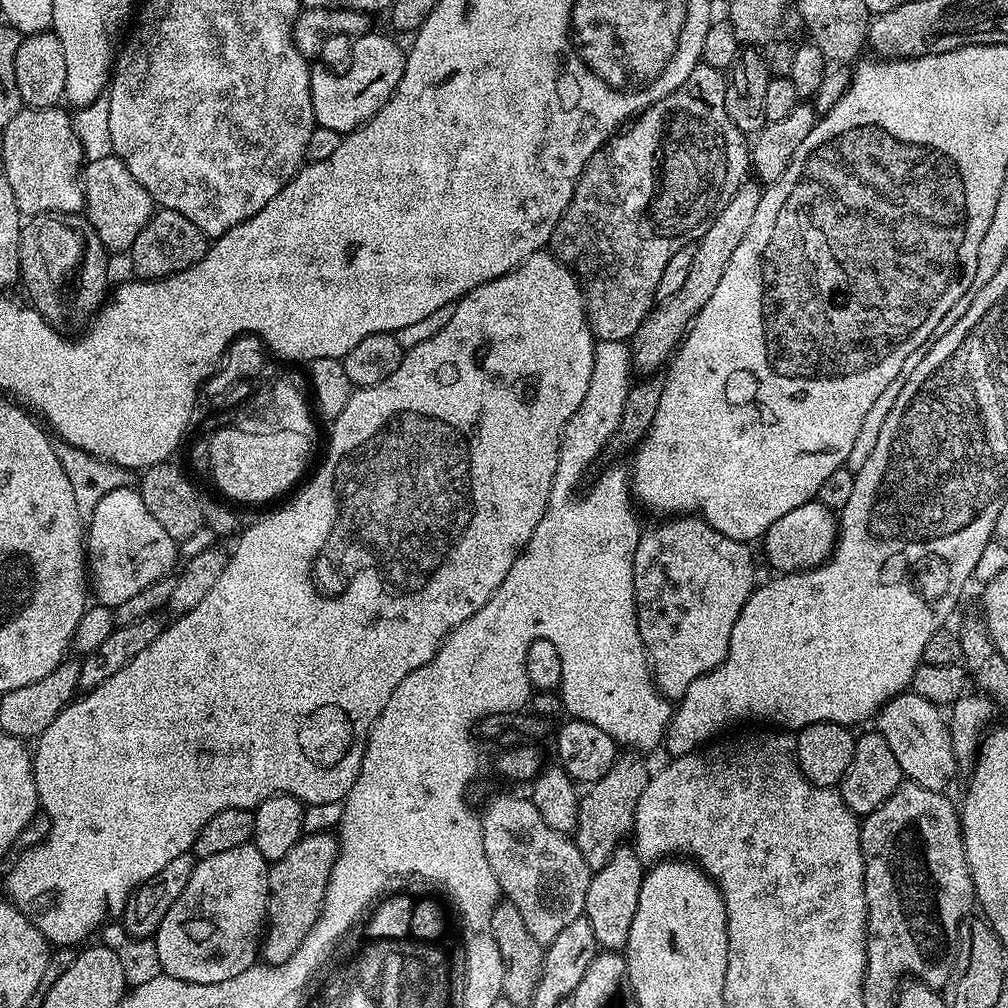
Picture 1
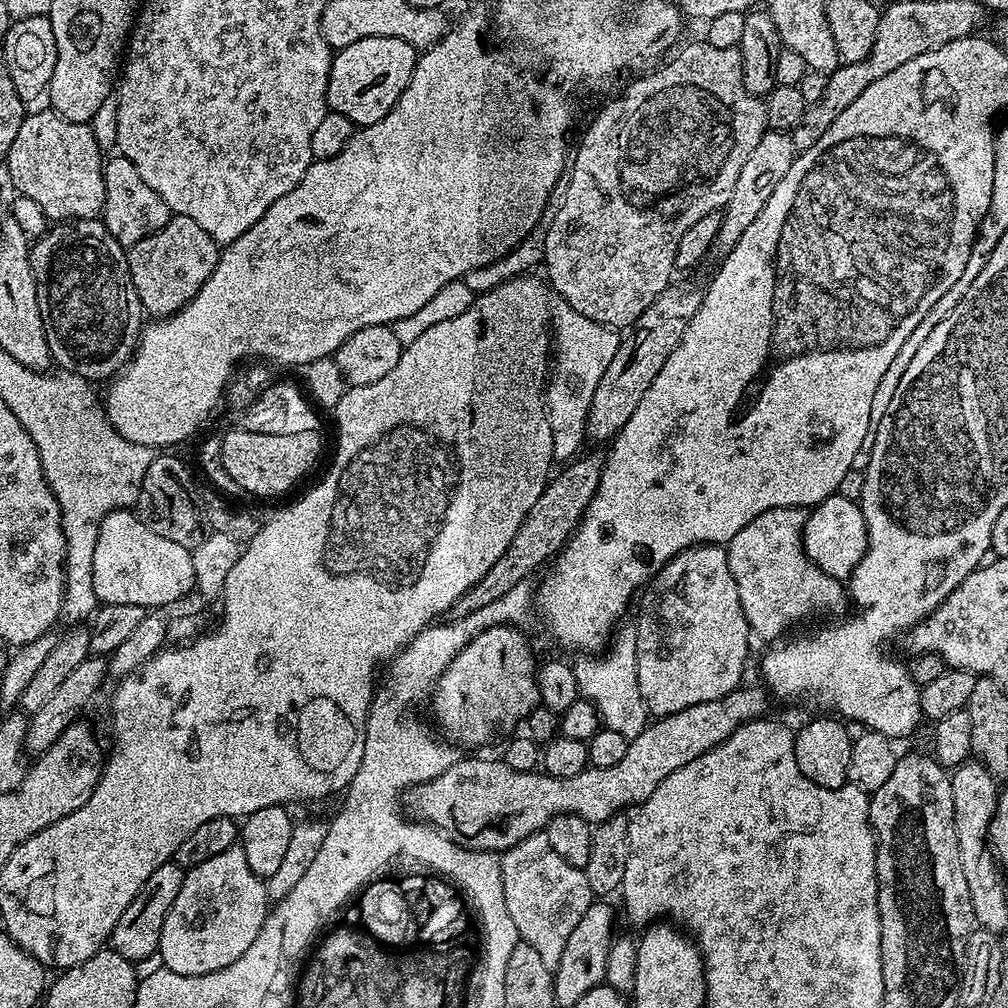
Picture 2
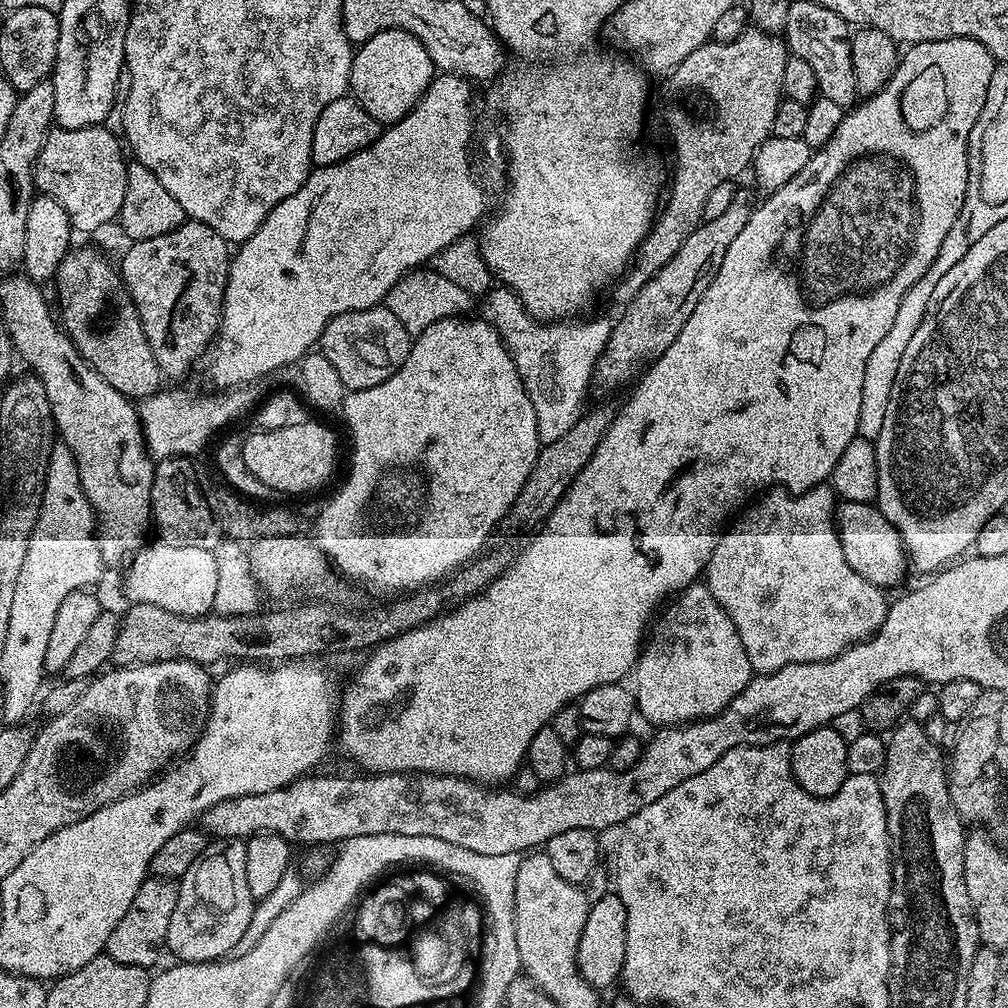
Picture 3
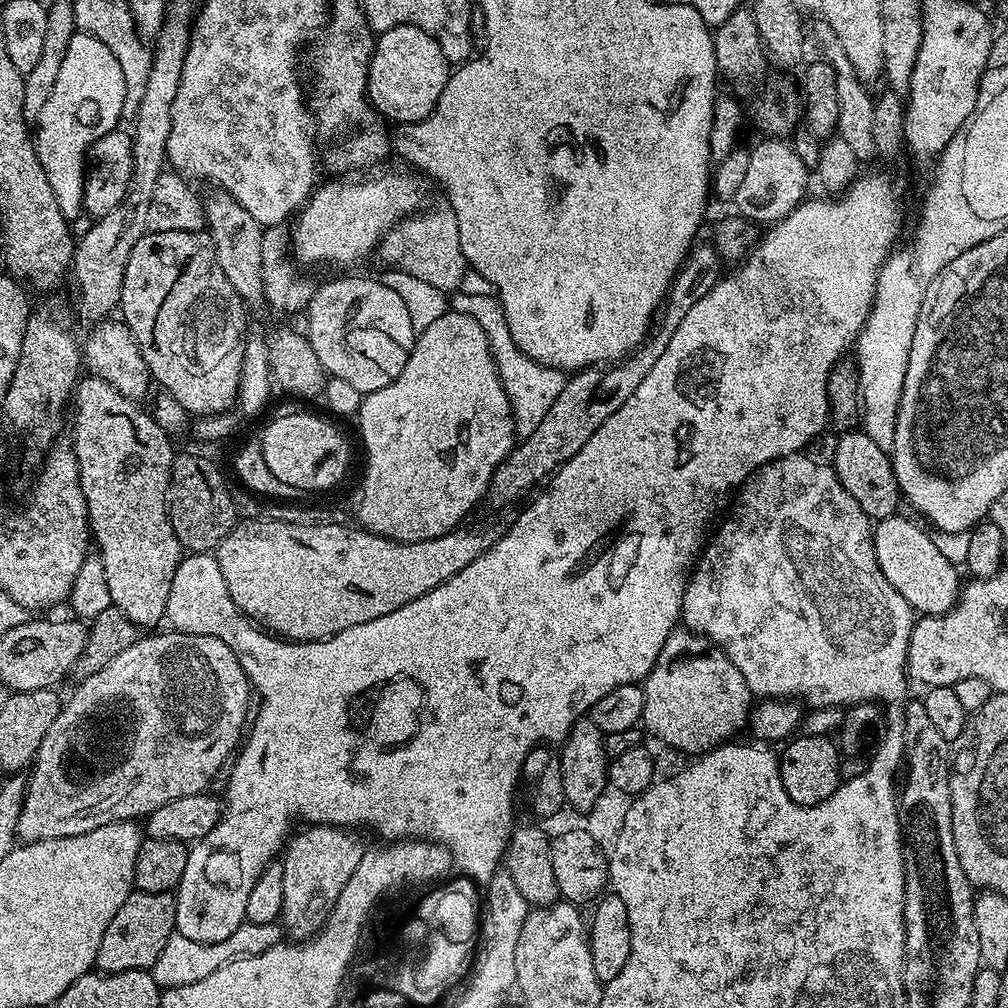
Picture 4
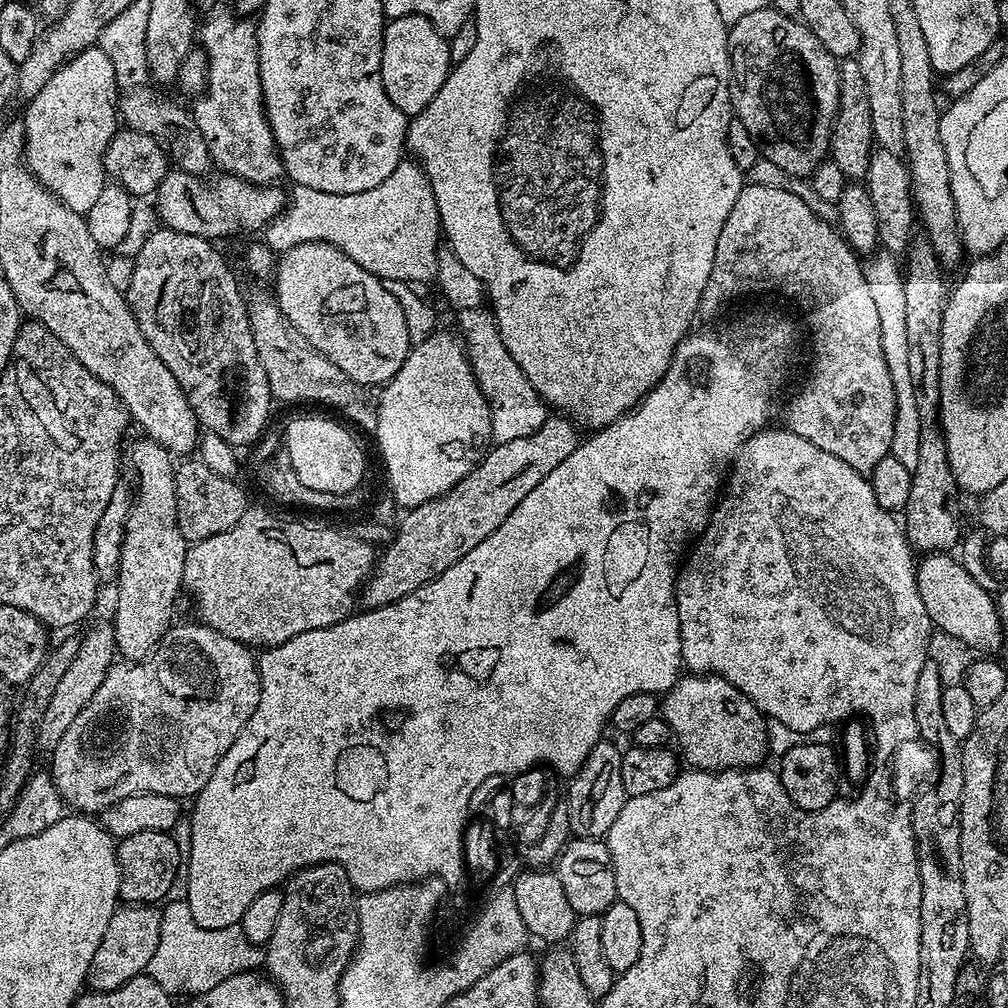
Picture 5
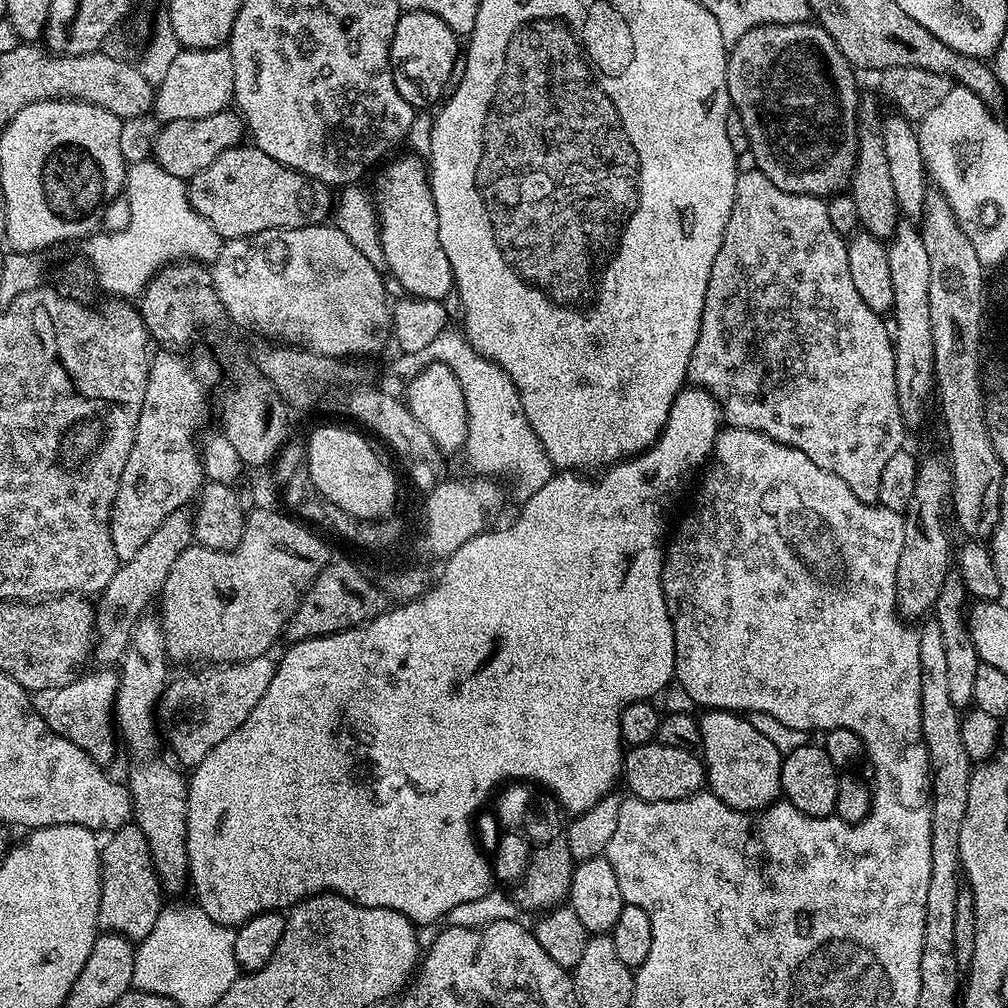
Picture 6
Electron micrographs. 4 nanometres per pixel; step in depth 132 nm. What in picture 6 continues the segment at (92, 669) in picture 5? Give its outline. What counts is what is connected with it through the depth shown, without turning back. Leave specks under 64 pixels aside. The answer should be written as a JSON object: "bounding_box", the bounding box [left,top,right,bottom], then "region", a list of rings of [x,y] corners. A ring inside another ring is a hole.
{"bounding_box":[94,507,194,665],"region":[[[187,507],[174,510],[174,514],[170,514],[166,522],[162,522],[162,526],[150,534],[150,539],[138,549],[138,554],[121,563],[114,578],[110,578],[104,591],[99,593],[94,604],[94,656],[101,660],[101,665],[115,665],[124,657],[137,620],[149,609],[148,603],[151,600],[153,603],[159,597],[166,574],[170,574],[170,566],[174,566],[178,554],[182,554],[182,550],[194,542],[192,517],[193,513]]]}

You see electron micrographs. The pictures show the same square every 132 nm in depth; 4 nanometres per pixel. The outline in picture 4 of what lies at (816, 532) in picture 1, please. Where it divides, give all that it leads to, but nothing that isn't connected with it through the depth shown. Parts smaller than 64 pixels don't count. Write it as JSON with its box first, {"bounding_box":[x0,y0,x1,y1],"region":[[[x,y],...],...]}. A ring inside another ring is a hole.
{"bounding_box":[872,514,962,616],"region":[[[903,514],[888,516],[875,525],[872,541],[874,554],[886,582],[906,598],[913,613],[925,616],[941,616],[956,605],[960,596],[962,579],[956,573],[952,560],[932,541],[931,531],[923,532],[912,520]]]}

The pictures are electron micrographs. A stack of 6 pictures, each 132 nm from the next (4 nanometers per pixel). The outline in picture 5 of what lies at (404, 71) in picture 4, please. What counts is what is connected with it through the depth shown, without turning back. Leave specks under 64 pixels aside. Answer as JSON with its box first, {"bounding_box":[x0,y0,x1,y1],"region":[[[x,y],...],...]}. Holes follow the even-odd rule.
{"bounding_box":[382,16,451,118],"region":[[[403,16],[397,20],[388,20],[384,25],[384,41],[382,42],[382,86],[404,115],[411,118],[417,116],[442,90],[451,65],[449,41],[426,18],[421,16]]]}

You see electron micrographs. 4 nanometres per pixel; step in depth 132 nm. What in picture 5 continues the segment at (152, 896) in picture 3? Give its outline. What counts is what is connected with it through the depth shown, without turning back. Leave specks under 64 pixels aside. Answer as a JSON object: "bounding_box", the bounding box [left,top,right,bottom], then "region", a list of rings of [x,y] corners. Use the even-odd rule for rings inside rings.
{"bounding_box":[87,904,162,994],"region":[[[128,904],[117,907],[116,913],[110,918],[110,926],[106,926],[106,934],[102,934],[102,942],[98,942],[98,950],[94,950],[94,958],[90,961],[87,987],[101,994],[111,994],[118,990],[130,978],[147,973],[150,958],[154,958],[154,950],[158,950],[158,934],[162,934],[161,909],[150,904]]]}

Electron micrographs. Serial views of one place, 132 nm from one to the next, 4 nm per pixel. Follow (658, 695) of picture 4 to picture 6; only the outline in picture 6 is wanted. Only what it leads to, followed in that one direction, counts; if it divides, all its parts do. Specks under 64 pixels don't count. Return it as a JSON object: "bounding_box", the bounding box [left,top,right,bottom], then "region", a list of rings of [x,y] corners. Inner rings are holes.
{"bounding_box":[699,710,782,814],"region":[[[708,710],[699,717],[700,743],[706,784],[712,795],[734,810],[759,814],[781,795],[782,753],[770,738],[750,726],[747,715],[727,710]]]}

